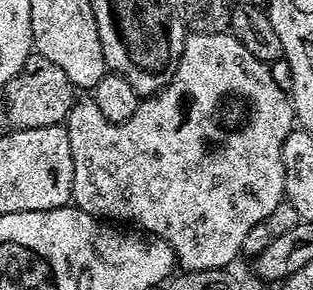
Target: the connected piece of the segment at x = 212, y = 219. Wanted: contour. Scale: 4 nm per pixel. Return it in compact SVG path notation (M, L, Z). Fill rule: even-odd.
M221 32L220 34L190 34L187 35L186 41L184 42L184 50L182 51L182 57L180 62L176 66L176 74L172 74L172 78L167 82L165 88L160 92L155 92L153 96L145 97L139 103L136 114L132 114L132 118L128 118L124 122L119 124L113 124L108 122L108 118L104 118L104 114L100 114L100 106L96 106L93 102L93 99L86 98L86 100L79 99L73 106L70 108L70 113L65 118L64 127L66 133L68 134L68 142L72 146L72 166L74 167L74 181L72 182L72 190L70 195L72 197L73 207L84 210L88 214L99 218L105 218L110 222L118 222L114 220L127 220L128 223L134 224L138 223L143 233L157 236L159 240L168 242L168 246L172 246L174 255L176 257L176 264L179 269L185 270L187 272L203 272L204 270L212 270L213 268L225 269L226 264L233 262L237 256L240 256L242 252L242 247L244 246L244 237L248 235L248 230L252 230L252 226L257 224L265 224L268 214L272 214L272 210L276 210L276 206L280 203L283 203L285 194L286 194L286 179L284 178L284 162L282 161L282 147L284 142L290 136L291 132L295 131L296 128L296 117L294 114L294 106L291 100L291 97L288 95L288 92L284 89L281 89L279 86L276 86L275 79L272 78L270 73L270 65L263 62L260 58L256 58L249 50L241 44L234 36L230 35L229 32Z

